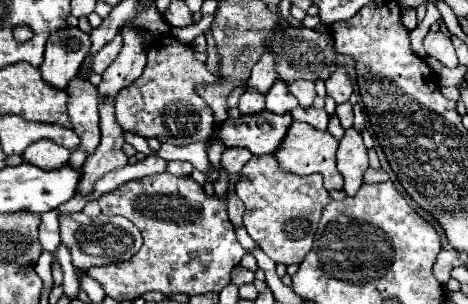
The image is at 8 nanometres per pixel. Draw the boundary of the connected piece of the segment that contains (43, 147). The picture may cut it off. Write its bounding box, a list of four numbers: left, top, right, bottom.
[21,140,71,170]

